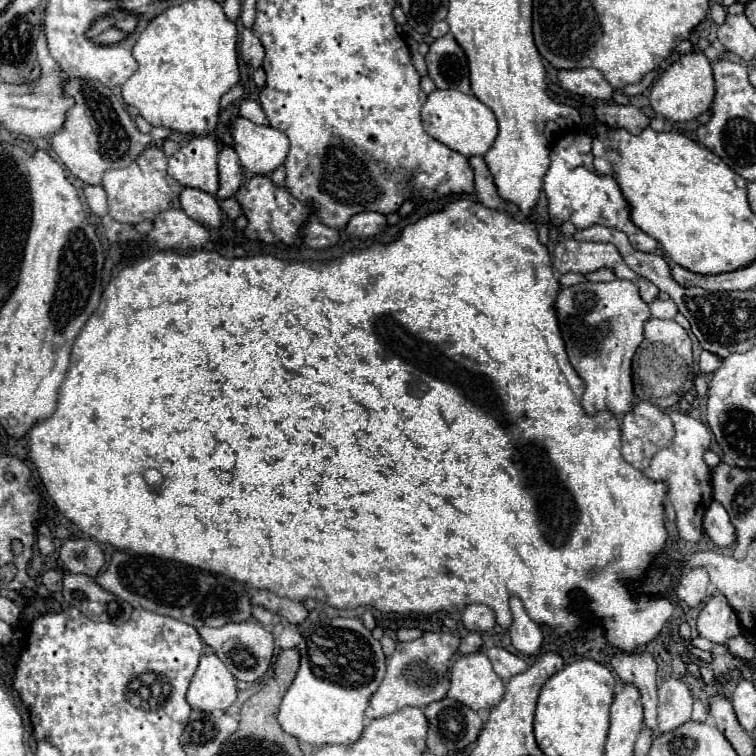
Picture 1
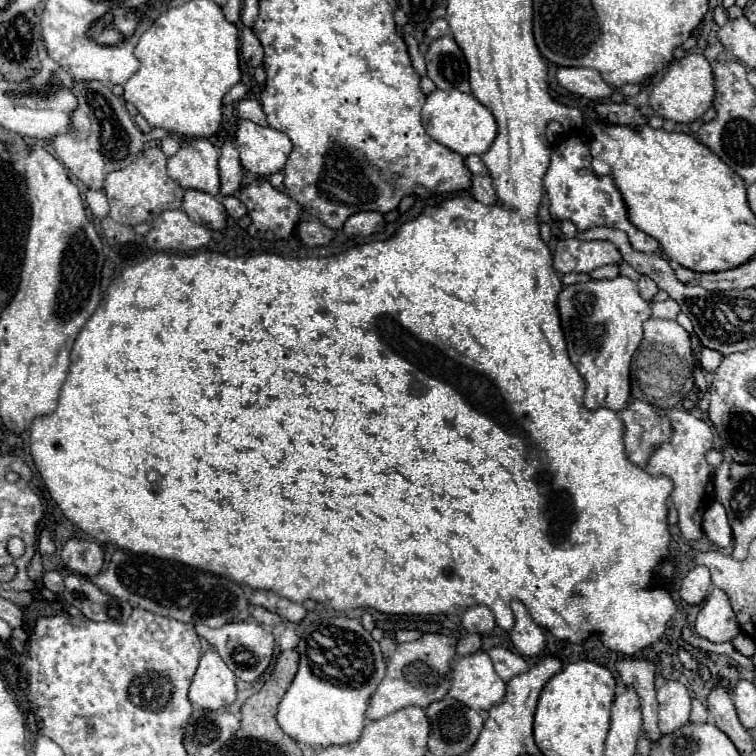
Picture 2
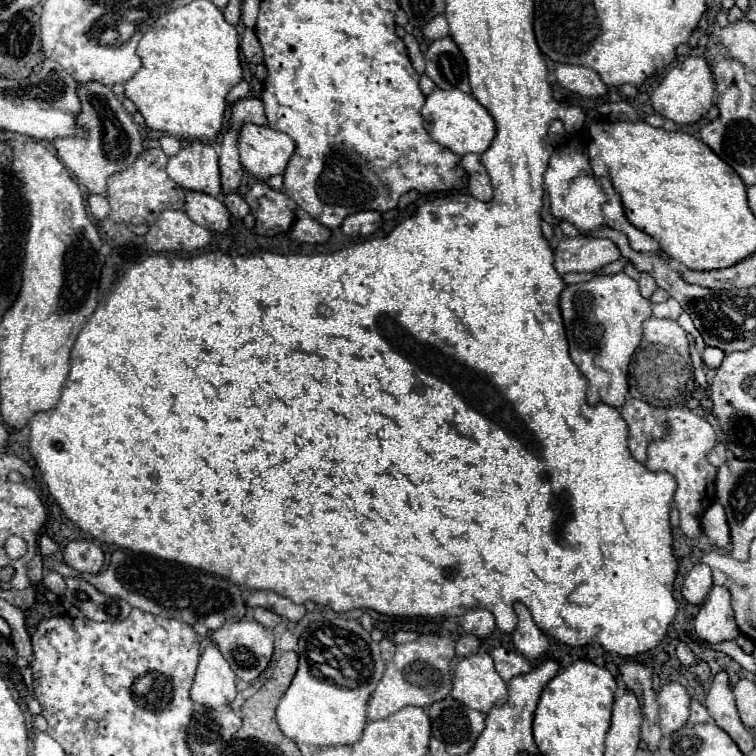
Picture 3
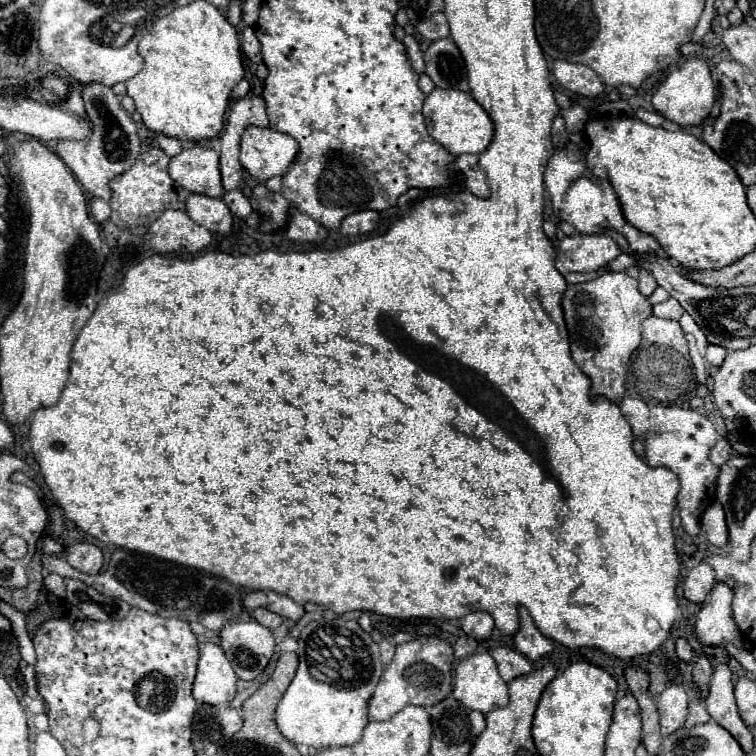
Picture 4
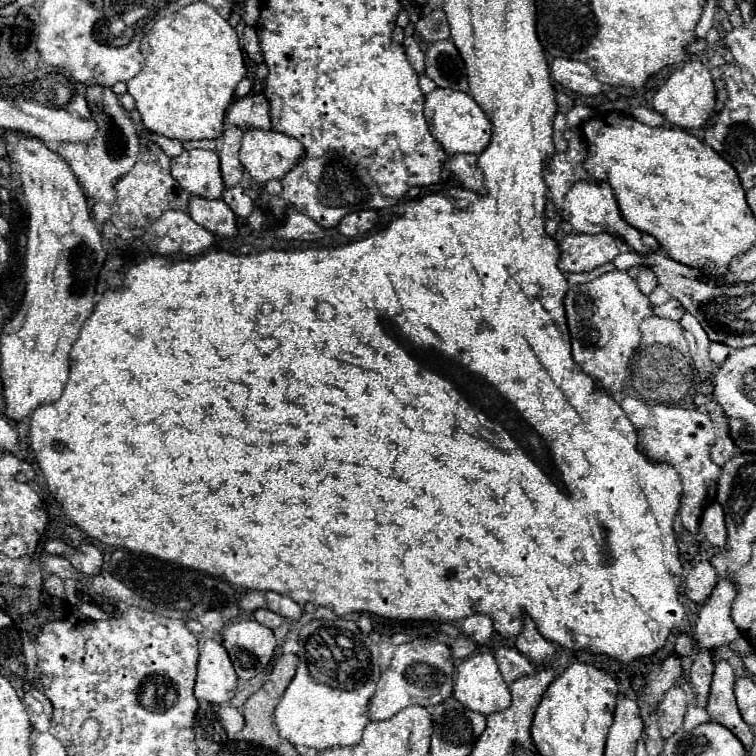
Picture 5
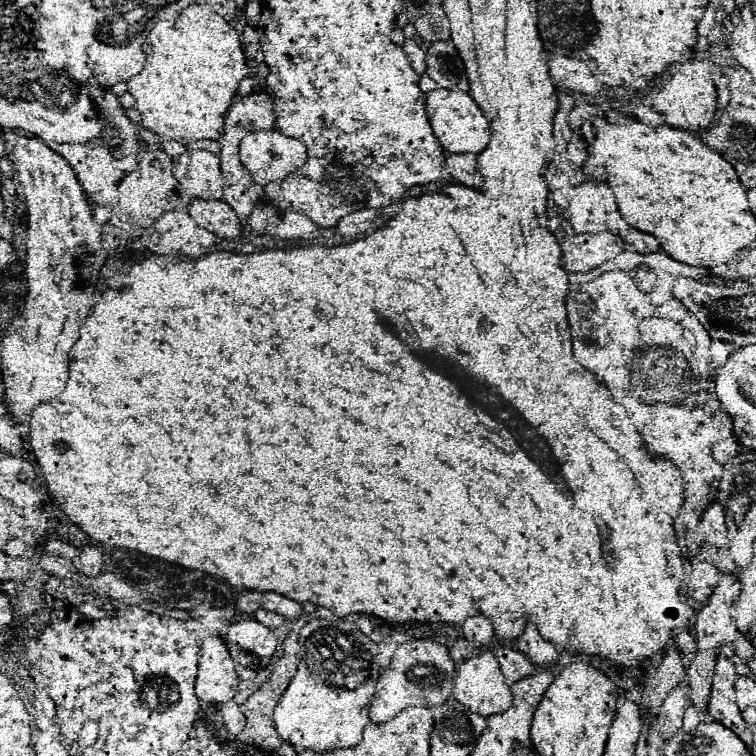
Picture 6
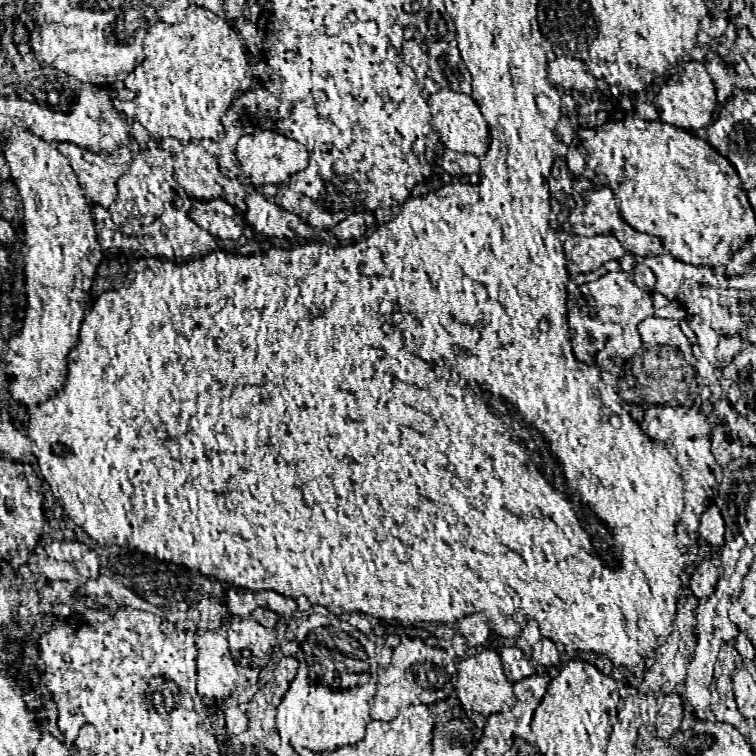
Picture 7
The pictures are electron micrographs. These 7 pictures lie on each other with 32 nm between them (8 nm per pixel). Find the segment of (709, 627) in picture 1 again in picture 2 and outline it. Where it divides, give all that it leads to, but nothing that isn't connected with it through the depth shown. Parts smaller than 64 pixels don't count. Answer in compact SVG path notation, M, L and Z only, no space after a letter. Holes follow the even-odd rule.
M712 590L702 610L698 612L694 628L700 638L710 642L728 642L740 634L740 626L736 624L736 616L724 590Z

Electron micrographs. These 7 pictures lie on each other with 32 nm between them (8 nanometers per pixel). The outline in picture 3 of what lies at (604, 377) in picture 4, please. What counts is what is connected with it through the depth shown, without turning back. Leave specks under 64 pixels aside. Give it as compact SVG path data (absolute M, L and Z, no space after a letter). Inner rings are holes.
M620 272L614 276L602 274L590 282L566 286L564 292L560 294L560 310L562 310L568 344L570 344L570 358L588 380L588 402L590 404L604 402L620 408L620 404L624 404L628 394L628 364L642 340L642 322L652 316L650 300L642 298L636 280Z

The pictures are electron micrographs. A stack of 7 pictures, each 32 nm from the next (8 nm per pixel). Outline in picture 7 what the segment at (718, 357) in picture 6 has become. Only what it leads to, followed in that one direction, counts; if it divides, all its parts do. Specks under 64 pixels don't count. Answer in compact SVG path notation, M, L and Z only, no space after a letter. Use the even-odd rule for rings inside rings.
M720 336L718 346L716 346L716 356L718 356L718 366L724 366L742 346L740 336Z

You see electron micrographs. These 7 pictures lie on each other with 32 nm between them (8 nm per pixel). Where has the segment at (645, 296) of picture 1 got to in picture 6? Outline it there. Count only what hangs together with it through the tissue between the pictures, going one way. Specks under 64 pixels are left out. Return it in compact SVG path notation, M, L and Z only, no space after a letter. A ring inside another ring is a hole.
M638 266L638 268L636 268L634 282L636 282L636 286L638 286L642 292L650 292L650 290L656 288L658 278L656 278L656 274L654 274L650 268L646 268L646 266Z

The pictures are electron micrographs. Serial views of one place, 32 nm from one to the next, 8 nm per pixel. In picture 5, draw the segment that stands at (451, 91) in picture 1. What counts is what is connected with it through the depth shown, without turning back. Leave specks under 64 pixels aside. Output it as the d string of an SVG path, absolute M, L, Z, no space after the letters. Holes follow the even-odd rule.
M436 88L426 96L424 116L428 120L432 136L444 146L448 154L480 154L492 140L492 122L484 114L484 110L474 102L474 98L466 92L452 88Z

